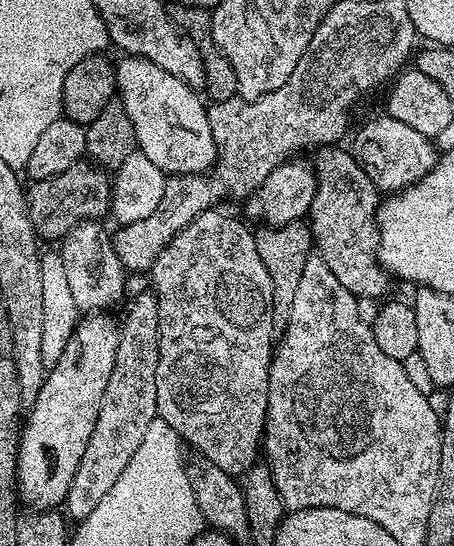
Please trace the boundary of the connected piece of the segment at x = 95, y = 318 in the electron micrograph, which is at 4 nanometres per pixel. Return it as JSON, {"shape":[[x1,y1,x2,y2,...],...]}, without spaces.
{"shape":[[97,311,91,315,85,316,83,320,77,324,76,329,72,333,70,343,66,343,66,351,62,351,62,356,58,358,58,363,54,363,47,370,44,382,42,383,42,391,38,391,38,399,34,399,34,403,27,410,26,420,23,422,20,431,20,449,16,453,16,491,21,502,24,501,36,511,52,511,57,507,63,506,66,495,70,491,70,483,74,479,74,471,78,471,78,463,82,463,82,451,86,451,86,443,90,443,90,435,94,435,94,423,98,423,98,411,102,407,102,395,106,391,106,383,110,379,110,371,114,371,114,355,118,347,118,339,120,331,117,322,111,321,110,318,104,317,103,312]]}

